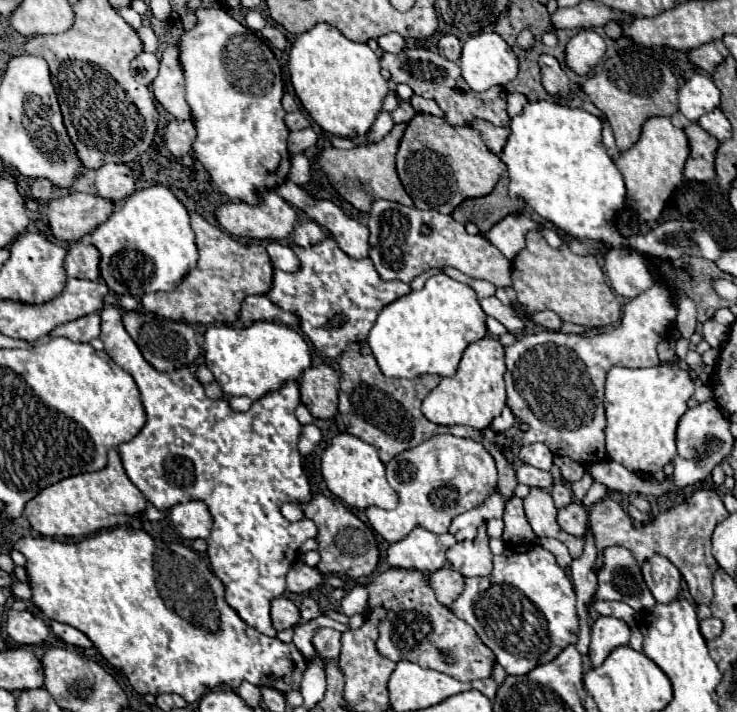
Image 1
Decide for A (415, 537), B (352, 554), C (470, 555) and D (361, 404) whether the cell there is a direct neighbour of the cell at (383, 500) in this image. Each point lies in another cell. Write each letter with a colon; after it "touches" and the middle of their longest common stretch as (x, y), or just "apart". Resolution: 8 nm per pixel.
A: apart
B: touches (345, 504)
C: apart
D: touches (365, 442)

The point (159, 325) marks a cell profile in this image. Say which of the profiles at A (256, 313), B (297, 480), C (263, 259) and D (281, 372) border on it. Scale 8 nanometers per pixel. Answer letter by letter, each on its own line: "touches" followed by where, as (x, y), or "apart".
A: apart
B: touches (142, 354)
C: touches (166, 317)
D: touches (201, 349)

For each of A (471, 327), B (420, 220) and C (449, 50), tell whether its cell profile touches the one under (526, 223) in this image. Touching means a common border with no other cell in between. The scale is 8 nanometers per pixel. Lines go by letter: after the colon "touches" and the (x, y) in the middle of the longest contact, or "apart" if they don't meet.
A: apart
B: touches (498, 249)
C: apart

